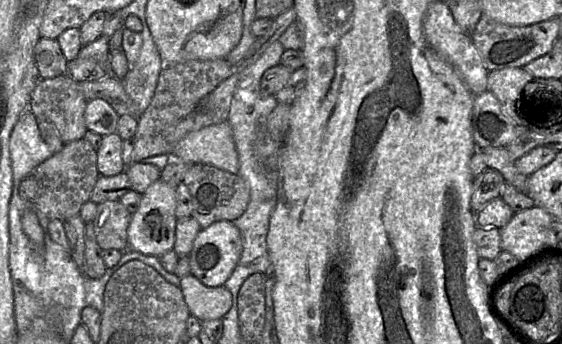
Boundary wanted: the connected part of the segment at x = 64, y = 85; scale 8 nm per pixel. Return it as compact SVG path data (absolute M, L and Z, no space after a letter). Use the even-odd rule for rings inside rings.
M68 73L53 78L42 79L36 85L29 109L39 119L51 121L64 144L82 139L87 132L84 113L88 100L79 89L79 82L75 81Z

